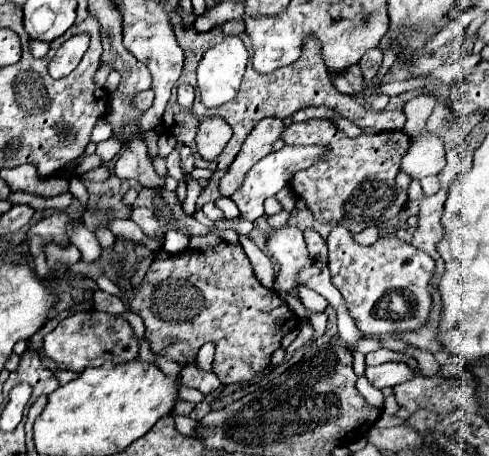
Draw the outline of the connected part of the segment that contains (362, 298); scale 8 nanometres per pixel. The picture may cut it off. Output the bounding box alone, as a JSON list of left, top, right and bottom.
[327,225,435,337]

